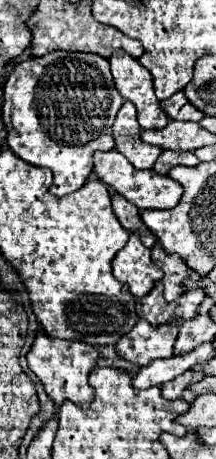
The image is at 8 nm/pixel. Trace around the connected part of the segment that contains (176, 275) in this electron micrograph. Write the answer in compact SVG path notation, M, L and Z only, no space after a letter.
M160 245L152 247L152 261L164 271L164 297L168 303L176 301L176 297L180 297L184 293L182 281L184 279L200 279L188 265L184 265L184 261L176 255L166 255L164 249Z

